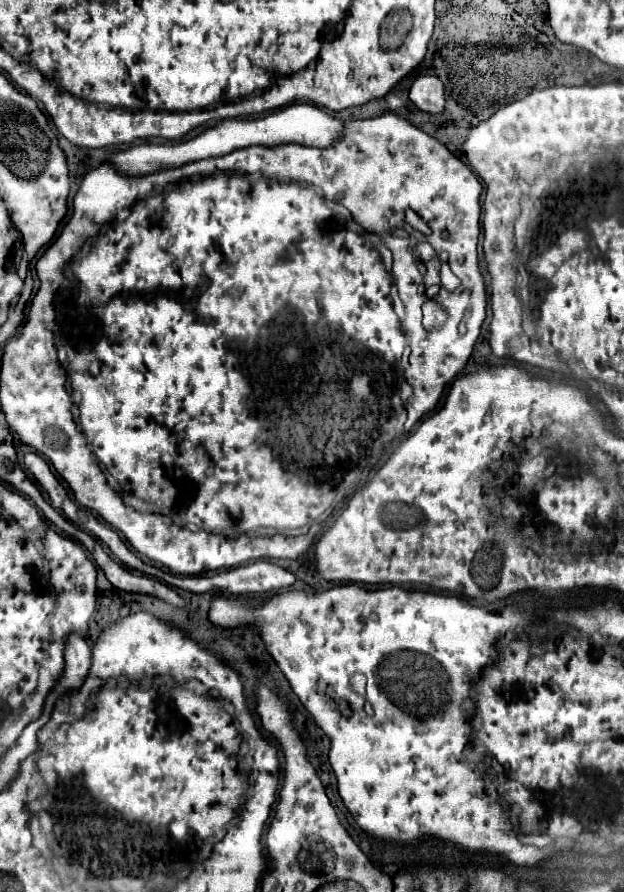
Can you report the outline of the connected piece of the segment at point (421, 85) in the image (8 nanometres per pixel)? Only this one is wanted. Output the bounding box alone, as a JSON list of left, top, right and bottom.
[409,74,445,114]

